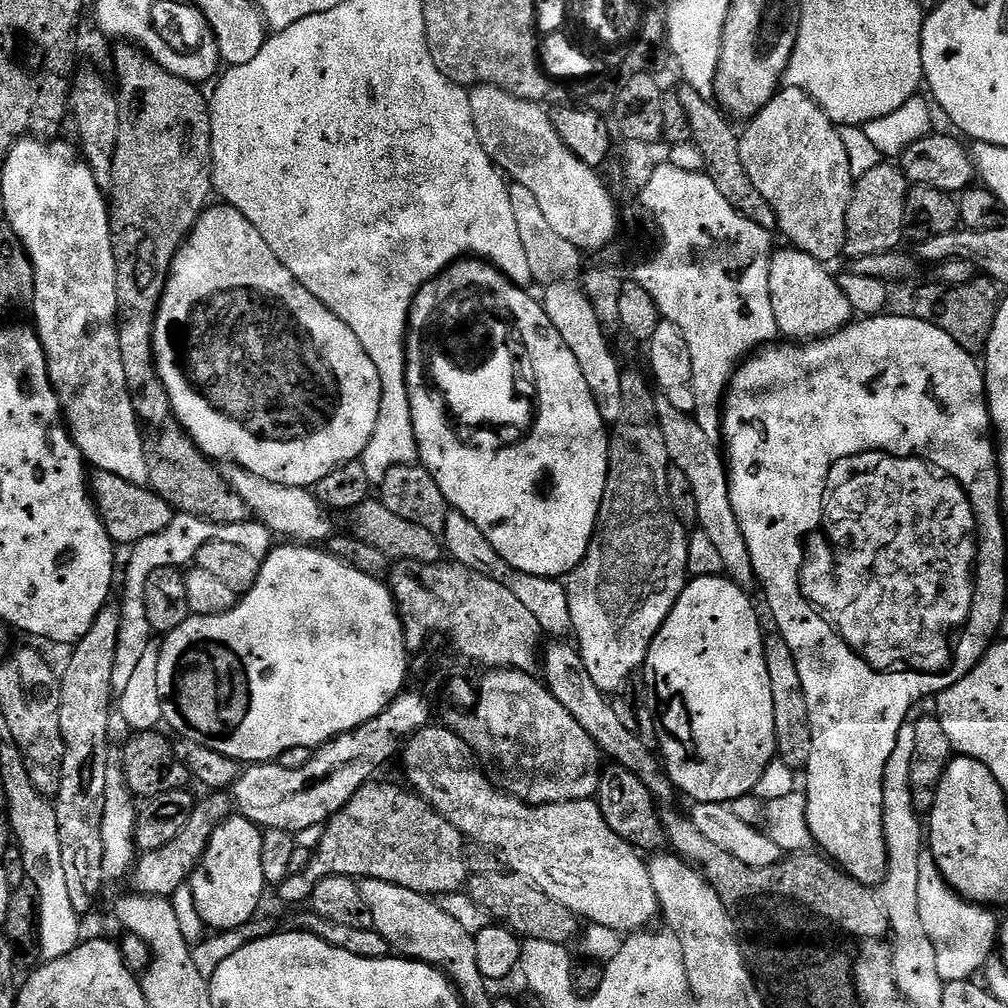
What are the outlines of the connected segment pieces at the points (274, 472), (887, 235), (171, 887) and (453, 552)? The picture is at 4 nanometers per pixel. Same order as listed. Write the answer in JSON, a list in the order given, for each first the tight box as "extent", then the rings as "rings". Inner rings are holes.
[{"extent":[152,202,382,488],"rings":[[[220,202],[217,205],[217,208],[209,206],[204,209],[196,225],[192,227],[192,233],[188,235],[188,239],[178,250],[178,254],[172,263],[172,268],[168,272],[168,281],[160,299],[160,309],[156,315],[156,325],[152,335],[152,349],[156,359],[158,378],[162,378],[162,386],[166,386],[166,394],[170,394],[170,406],[172,407],[175,423],[179,424],[187,432],[188,437],[199,446],[205,456],[216,462],[237,464],[237,466],[244,468],[258,478],[266,478],[266,482],[285,484],[291,488],[308,488],[316,485],[322,478],[326,478],[326,474],[330,474],[330,470],[334,470],[351,460],[358,460],[363,457],[366,446],[374,434],[374,425],[378,422],[378,406],[382,406],[382,378],[378,378],[378,366],[374,366],[374,362],[370,362],[370,354],[366,354],[366,350],[362,350],[362,342],[358,342],[357,336],[354,335],[354,330],[350,330],[350,326],[346,326],[346,322],[342,322],[342,318],[338,318],[338,314],[334,314],[326,305],[318,302],[318,298],[314,298],[314,294],[310,294],[310,290],[306,290],[306,286],[302,286],[298,282],[298,278],[294,278],[294,274],[290,274],[290,270],[286,270],[286,266],[282,266],[282,262],[276,257],[274,250],[270,250],[270,246],[266,246],[266,238],[262,238],[262,234],[258,234],[258,230],[254,230],[252,223],[241,212],[234,210],[228,204]]]},{"extent":[845,162,909,260],"rings":[[[882,162],[878,166],[874,166],[874,170],[858,177],[852,189],[850,206],[846,210],[845,257],[857,260],[858,258],[866,258],[870,254],[894,252],[901,247],[900,239],[906,236],[904,219],[906,218],[906,194],[909,187],[908,178],[904,175],[904,171],[892,162]]]},{"extent":[130,790,234,898],"rings":[[[216,790],[205,796],[208,797],[197,803],[196,808],[190,814],[190,822],[186,822],[182,834],[178,834],[174,842],[166,842],[166,846],[158,850],[140,852],[137,855],[130,873],[130,881],[132,880],[133,886],[136,887],[133,889],[139,895],[172,898],[183,884],[185,887],[191,881],[192,871],[199,866],[214,830],[234,812],[234,801],[231,795]]]},{"extent":[442,510,572,638],"rings":[[[455,510],[449,511],[442,543],[445,553],[455,563],[470,566],[470,570],[478,570],[482,574],[494,578],[494,582],[502,582],[502,586],[506,586],[506,590],[510,590],[510,594],[514,594],[518,598],[518,602],[522,602],[522,606],[526,606],[526,610],[530,610],[530,614],[534,614],[534,618],[538,618],[541,633],[548,635],[549,632],[552,638],[564,638],[567,637],[564,635],[572,632],[567,587],[559,579],[526,574],[514,566],[510,566],[510,562],[502,559],[498,550],[494,550],[494,546],[490,546],[490,542],[486,542],[486,534],[482,534],[482,530],[478,530],[478,526],[474,526],[474,522],[470,522],[470,518],[466,518]]]}]

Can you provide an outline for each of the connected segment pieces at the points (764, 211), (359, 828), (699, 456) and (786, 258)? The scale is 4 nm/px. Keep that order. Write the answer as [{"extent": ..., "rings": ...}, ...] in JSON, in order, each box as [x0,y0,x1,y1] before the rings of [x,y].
[{"extent":[674,86,777,233],"rings":[[[680,86],[680,89],[674,92],[674,96],[686,109],[686,118],[690,118],[692,131],[691,142],[702,152],[704,172],[714,182],[714,186],[718,186],[722,198],[726,198],[726,202],[730,202],[730,206],[734,206],[734,210],[738,210],[742,218],[750,218],[754,226],[762,226],[762,230],[775,233],[777,227],[774,209],[770,202],[766,202],[766,198],[762,198],[762,194],[758,194],[754,182],[750,182],[750,174],[746,174],[746,166],[742,166],[740,136],[732,129],[733,121],[712,100],[702,98],[698,90]]]},{"extent":[278,783,470,903],"rings":[[[376,783],[363,784],[358,794],[324,825],[322,842],[314,849],[310,866],[279,884],[278,892],[286,903],[305,903],[314,886],[331,876],[394,882],[433,898],[461,891],[467,885],[470,873],[466,837],[415,791]]]},{"extent":[656,395,756,589],"rings":[[[662,395],[656,396],[656,417],[662,426],[662,438],[666,438],[669,461],[675,468],[682,470],[682,474],[686,474],[686,479],[694,490],[694,499],[698,501],[699,531],[710,534],[710,539],[714,541],[714,546],[719,550],[724,563],[724,575],[734,581],[739,588],[755,589],[756,575],[750,562],[750,550],[746,546],[742,526],[738,526],[738,518],[730,502],[728,466],[721,445],[702,431],[702,426],[698,426],[695,415],[670,406],[670,402],[666,402],[666,398]]]},{"extent":[770,247,852,342],"rings":[[[783,247],[773,251],[770,262],[770,306],[774,306],[777,333],[792,342],[807,342],[833,336],[851,324],[852,307],[846,294],[842,294],[836,276],[828,273],[829,265],[797,248]]]}]

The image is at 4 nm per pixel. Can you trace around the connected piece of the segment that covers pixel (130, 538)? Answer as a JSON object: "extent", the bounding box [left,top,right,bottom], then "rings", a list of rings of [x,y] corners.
{"extent":[90,471,174,546],"rings":[[[93,471],[90,491],[96,502],[96,511],[100,513],[108,536],[116,546],[131,546],[142,542],[142,538],[150,538],[150,534],[158,534],[158,530],[166,530],[174,515],[174,509],[158,493],[145,485],[126,482],[126,478],[118,478],[118,474]]]}

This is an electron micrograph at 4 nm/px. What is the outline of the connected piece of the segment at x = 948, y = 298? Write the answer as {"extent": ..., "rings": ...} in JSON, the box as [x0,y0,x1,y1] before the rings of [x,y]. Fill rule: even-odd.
{"extent":[911,274,1002,358],"rings":[[[980,274],[976,279],[966,282],[966,286],[948,287],[946,284],[933,282],[920,288],[912,296],[911,315],[920,320],[938,326],[938,330],[946,330],[962,350],[966,350],[977,358],[983,357],[988,351],[990,334],[994,330],[994,322],[998,318],[1002,299],[1001,285],[987,276]]]}

